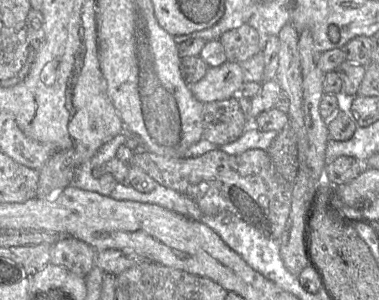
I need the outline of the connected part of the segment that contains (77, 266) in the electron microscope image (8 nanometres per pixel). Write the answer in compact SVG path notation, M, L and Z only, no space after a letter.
M61 237L51 246L50 263L83 278L95 265L96 251L74 237Z

